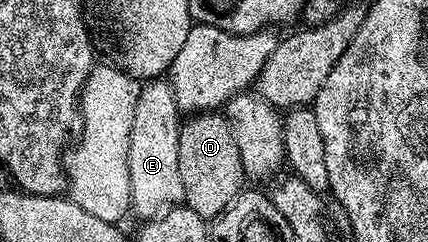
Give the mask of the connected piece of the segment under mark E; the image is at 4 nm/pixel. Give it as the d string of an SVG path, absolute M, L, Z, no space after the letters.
M148 80L137 95L137 107L133 109L133 131L129 131L131 209L139 219L158 217L183 201L181 171L177 171L180 124L181 114L170 80Z

